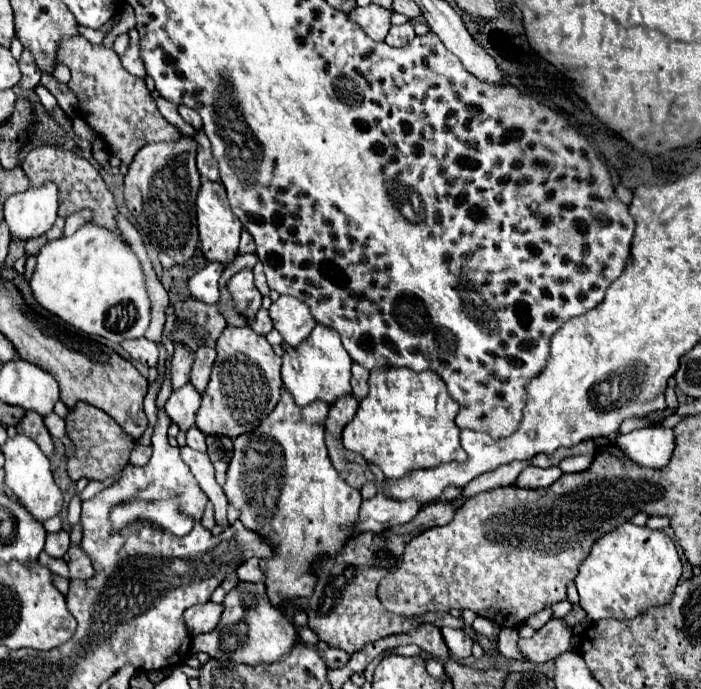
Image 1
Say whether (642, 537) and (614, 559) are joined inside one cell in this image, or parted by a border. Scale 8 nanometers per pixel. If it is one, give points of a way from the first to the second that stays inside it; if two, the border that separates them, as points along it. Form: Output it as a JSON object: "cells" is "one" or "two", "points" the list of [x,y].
{"cells":"one","points":[[638,535],[625,549]]}

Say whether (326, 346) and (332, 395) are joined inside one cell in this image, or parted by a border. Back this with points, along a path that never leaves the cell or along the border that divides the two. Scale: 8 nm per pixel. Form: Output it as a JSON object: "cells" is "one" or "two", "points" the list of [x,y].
{"cells":"one","points":[[338,362],[329,378]]}

